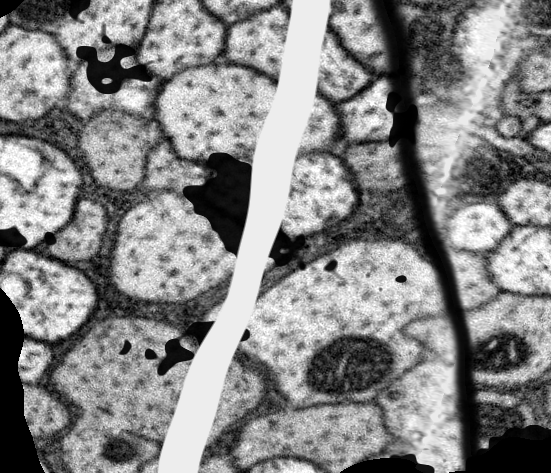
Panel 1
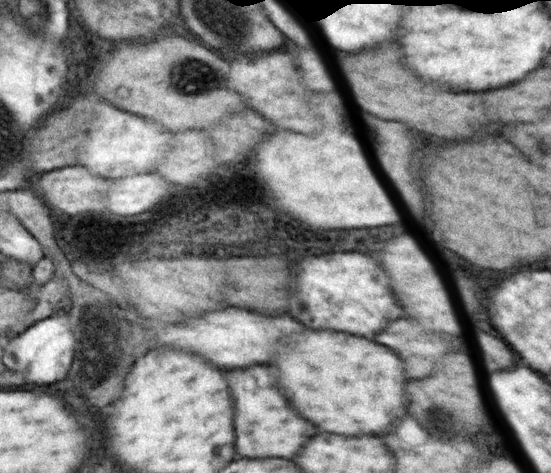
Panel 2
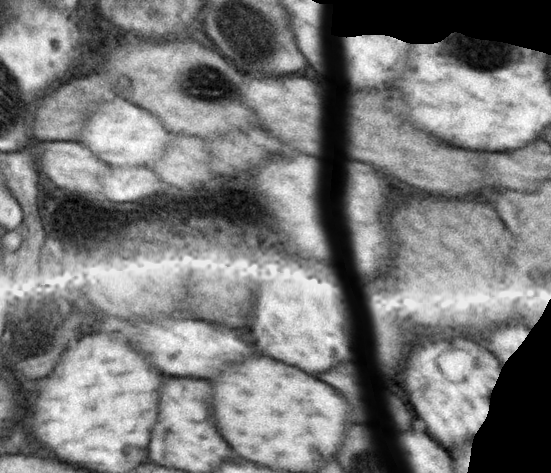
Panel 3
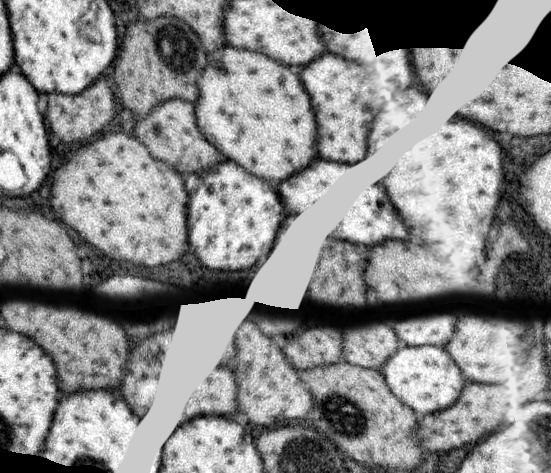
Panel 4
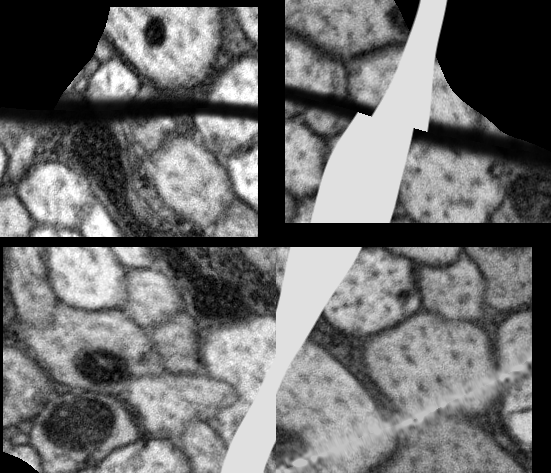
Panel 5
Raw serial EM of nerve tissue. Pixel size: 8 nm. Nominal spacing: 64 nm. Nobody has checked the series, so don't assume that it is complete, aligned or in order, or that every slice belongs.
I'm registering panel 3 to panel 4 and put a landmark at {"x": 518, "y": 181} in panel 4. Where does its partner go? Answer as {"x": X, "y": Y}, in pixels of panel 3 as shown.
{"x": 27, "y": 410}

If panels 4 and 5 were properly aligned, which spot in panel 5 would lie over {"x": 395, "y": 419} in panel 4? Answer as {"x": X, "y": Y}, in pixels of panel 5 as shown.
{"x": 62, "y": 323}

